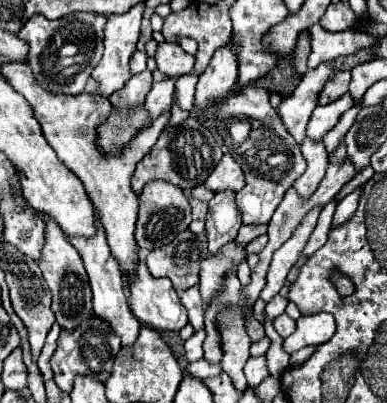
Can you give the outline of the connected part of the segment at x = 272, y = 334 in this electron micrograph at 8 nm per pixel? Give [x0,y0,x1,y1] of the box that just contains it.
[265,327,289,377]

